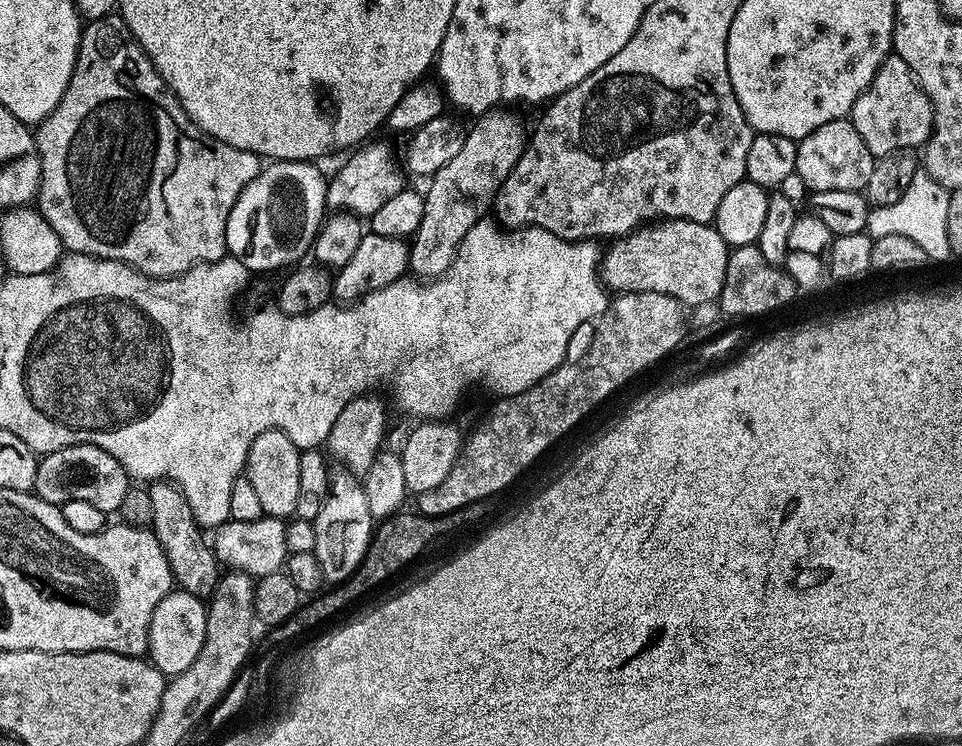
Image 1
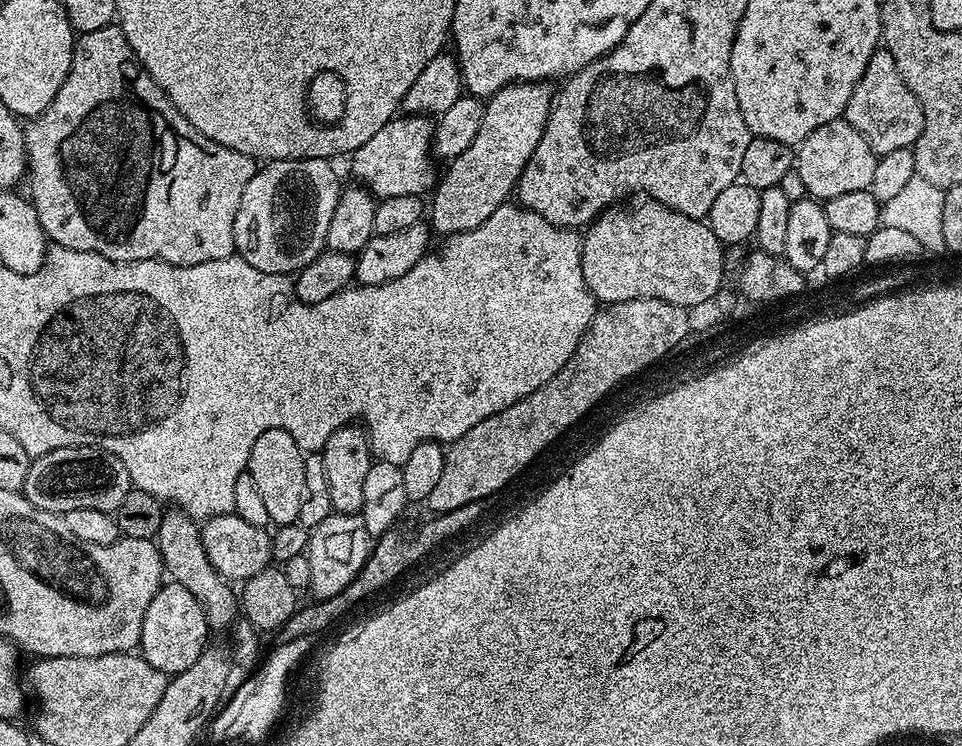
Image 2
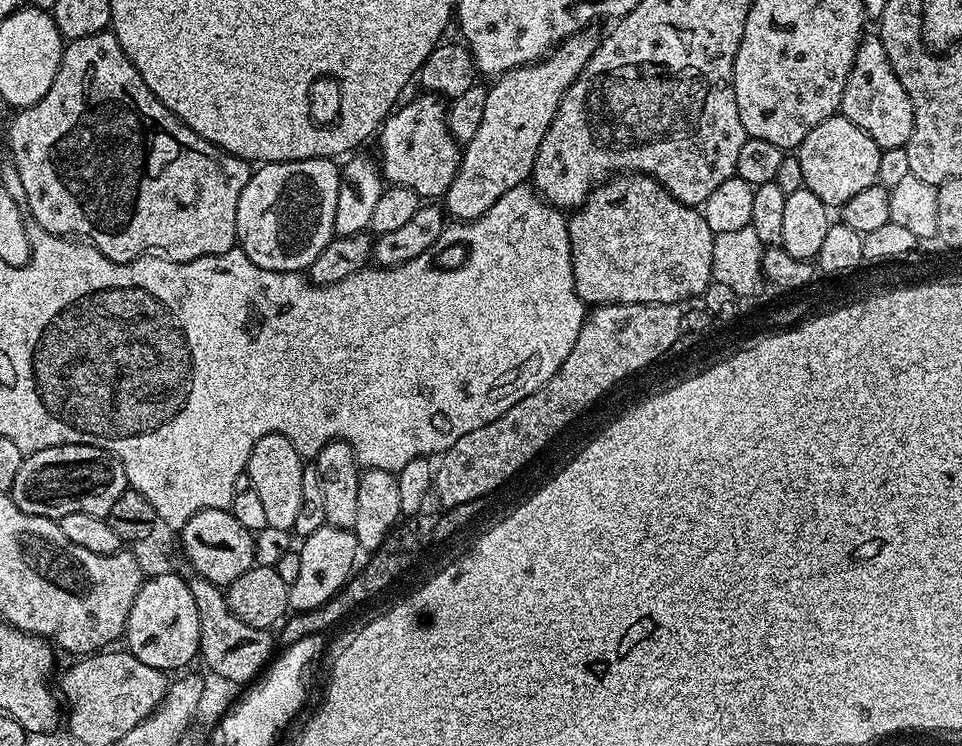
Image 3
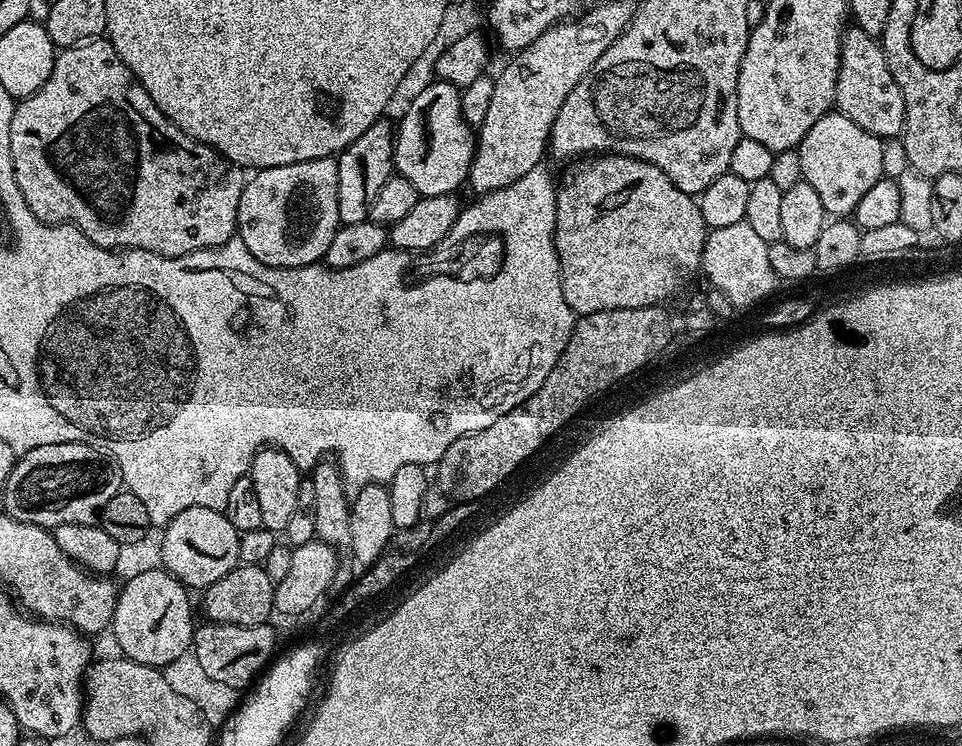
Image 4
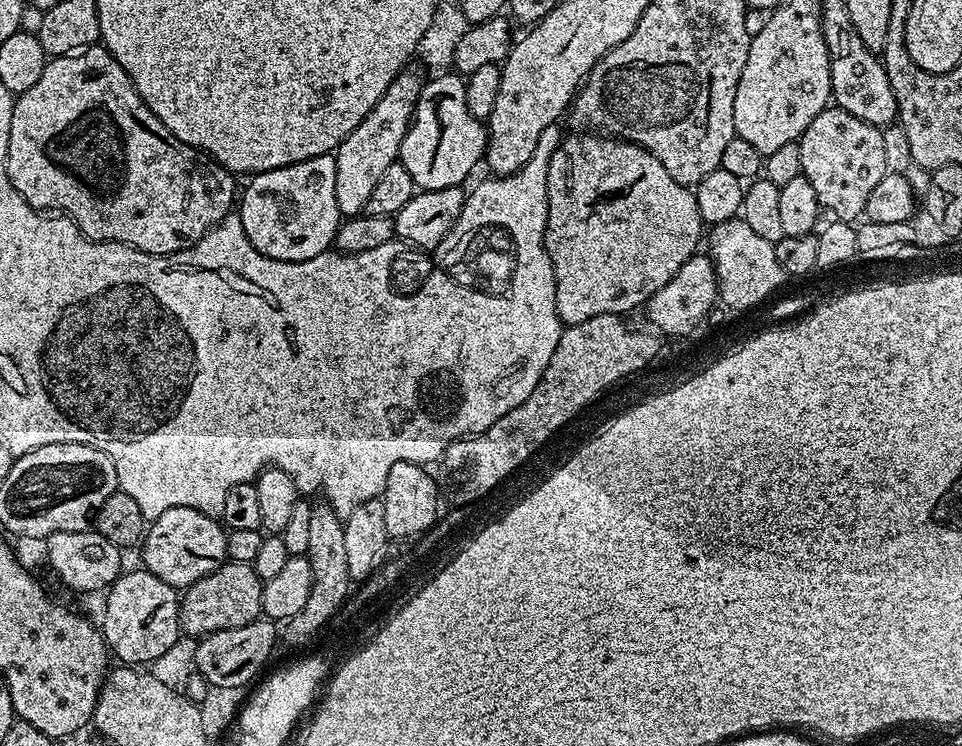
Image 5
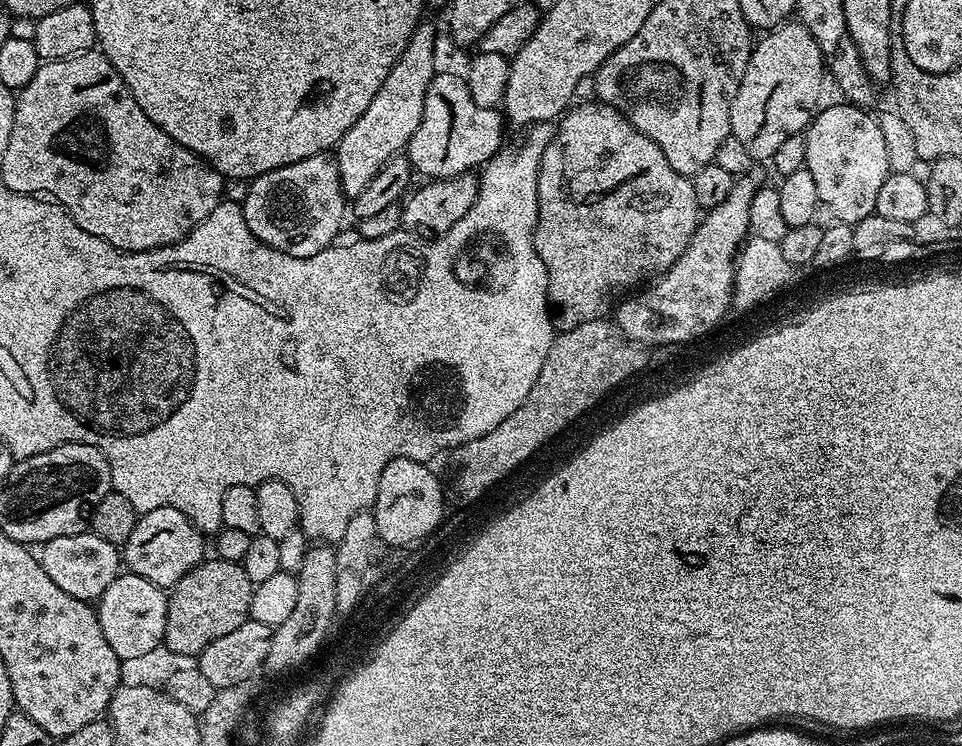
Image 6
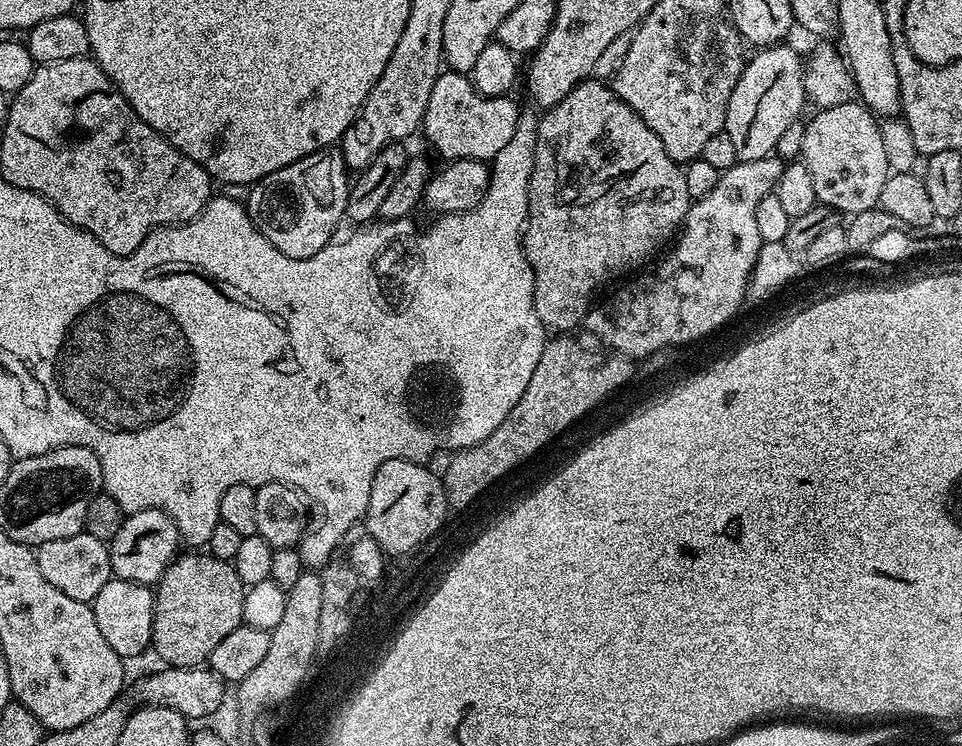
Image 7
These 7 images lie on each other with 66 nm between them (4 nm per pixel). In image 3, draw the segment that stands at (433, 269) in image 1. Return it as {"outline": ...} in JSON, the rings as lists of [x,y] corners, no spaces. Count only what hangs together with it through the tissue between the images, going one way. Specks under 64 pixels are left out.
{"outline":[[[592,30],[576,32],[556,45],[551,53],[535,64],[523,64],[504,73],[487,89],[486,110],[482,122],[463,149],[454,182],[442,197],[449,217],[460,222],[477,220],[514,186],[525,183],[532,175],[534,158],[566,90],[582,74],[598,43]]]}

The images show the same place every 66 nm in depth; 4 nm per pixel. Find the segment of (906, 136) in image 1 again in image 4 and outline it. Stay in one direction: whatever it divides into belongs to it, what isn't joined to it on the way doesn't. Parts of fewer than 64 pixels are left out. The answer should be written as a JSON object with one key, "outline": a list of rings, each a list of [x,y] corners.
{"outline":[[[855,26],[845,27],[840,36],[840,69],[836,87],[835,107],[850,122],[858,122],[862,130],[881,138],[896,138],[904,132],[906,106],[902,102],[902,90],[894,82],[894,74],[886,66],[879,39],[866,34]]]}

